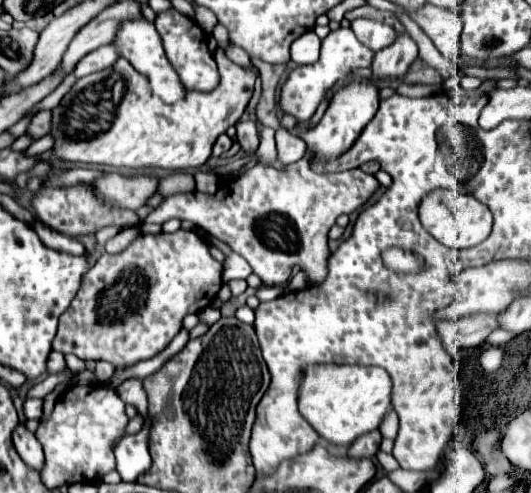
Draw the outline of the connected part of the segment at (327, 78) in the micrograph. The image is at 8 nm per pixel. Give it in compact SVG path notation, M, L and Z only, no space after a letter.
M340 28L340 30L330 32L322 40L320 60L316 64L310 64L310 66L298 66L298 68L294 68L290 72L288 80L282 84L282 88L280 88L280 100L278 100L280 110L284 114L294 116L298 122L310 120L314 116L318 104L326 96L326 90L330 86L334 86L338 80L342 80L346 74L350 74L354 68L370 68L372 58L374 58L374 52L370 48L366 48L364 44L360 44L350 28Z

